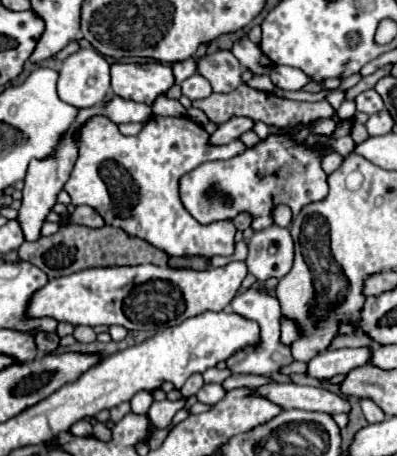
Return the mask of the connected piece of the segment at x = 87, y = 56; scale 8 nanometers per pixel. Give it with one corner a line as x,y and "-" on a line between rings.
79,49
61,63
57,91
65,103
77,109
93,107
105,101
109,89
109,63
101,53

